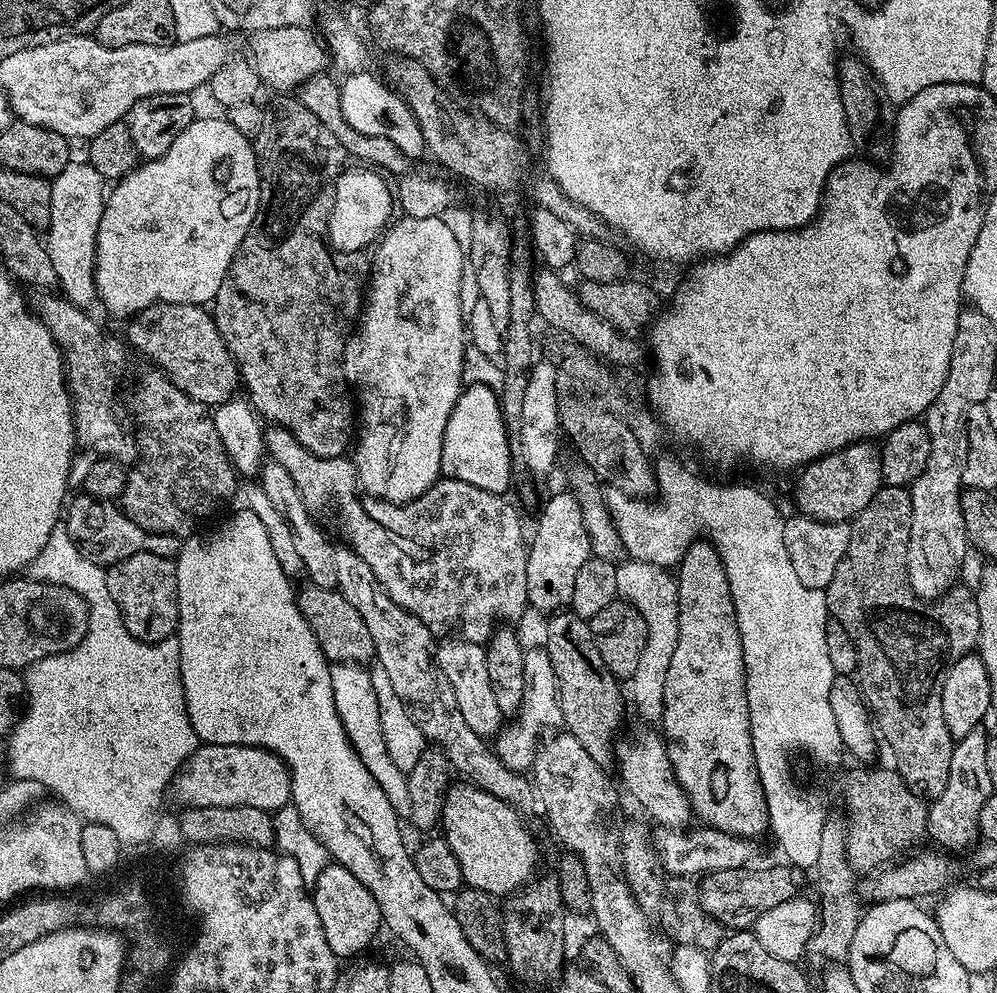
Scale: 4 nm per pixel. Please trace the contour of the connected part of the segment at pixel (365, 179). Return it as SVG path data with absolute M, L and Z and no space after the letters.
M368 166L345 167L336 180L334 210L328 222L329 245L338 253L365 251L389 227L394 212L394 192L379 171Z

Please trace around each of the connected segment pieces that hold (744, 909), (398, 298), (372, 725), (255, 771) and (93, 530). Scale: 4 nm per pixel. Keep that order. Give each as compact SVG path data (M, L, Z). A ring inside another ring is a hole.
M780 862L777 868L768 868L765 872L755 872L754 869L749 866L717 870L699 877L698 898L702 902L702 910L706 910L706 914L710 914L717 925L725 924L728 930L748 930L767 916L770 910L774 910L774 906L797 899L800 880L796 876L799 875L787 863Z
M404 216L400 221L398 220L383 233L382 239L375 245L376 256L374 252L370 291L367 293L366 303L362 309L362 319L344 346L344 379L354 389L354 396L358 401L358 439L354 444L358 484L365 493L368 491L372 498L379 498L393 506L401 506L417 500L427 488L436 483L441 475L442 438L446 434L446 422L450 418L450 410L454 410L454 402L458 402L464 384L462 370L466 347L466 312L465 309L460 309L460 279L463 276L465 279L466 276L466 250L458 242L456 229L438 216L434 218Z
M335 664L331 667L331 690L334 692L335 709L338 710L339 720L342 722L347 738L351 741L360 760L376 778L392 807L398 812L407 809L407 775L394 765L394 761L386 749L380 727L378 701L369 671L357 664Z
M201 743L193 752L170 785L171 795L176 795L178 803L185 809L194 807L236 807L252 806L260 811L275 814L292 799L292 778L283 760L265 748L242 746L241 744L205 744Z
M76 494L66 504L66 527L74 546L82 554L82 558L90 558L90 562L107 566L126 559L130 554L149 552L159 556L177 557L180 554L181 537L169 535L159 536L157 532L147 532L138 526L115 503L99 500L93 496Z

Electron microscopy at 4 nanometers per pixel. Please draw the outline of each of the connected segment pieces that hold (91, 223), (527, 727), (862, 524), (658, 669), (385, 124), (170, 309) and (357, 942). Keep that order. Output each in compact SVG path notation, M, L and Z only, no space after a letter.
M72 160L63 168L62 172L51 179L51 214L48 219L52 235L45 241L47 256L50 258L52 267L57 278L57 285L62 289L64 298L77 307L86 308L96 295L96 240L98 224L101 222L101 214L106 199L106 181L103 176L94 170L92 164L86 160Z
M542 646L529 647L524 653L524 703L520 706L518 718L509 723L512 725L501 727L496 733L494 751L507 768L521 774L527 773L536 761L545 735L544 727L560 723L560 698L556 695L556 675L548 651Z
M881 486L878 494L874 494L874 498L870 498L867 506L851 521L850 546L846 546L846 554L842 558L842 562L838 562L836 577L828 583L824 597L828 603L829 617L837 620L846 630L846 634L850 634L850 638L854 642L858 654L854 676L858 681L860 695L864 697L864 702L868 705L871 715L874 717L875 727L878 729L883 743L885 740L888 743L889 750L892 751L893 762L891 761L891 763L894 765L894 771L921 796L935 798L942 794L942 790L946 790L947 778L950 774L950 754L954 743L950 730L946 730L946 717L942 715L942 686L950 666L954 666L954 662L958 662L958 658L969 655L975 649L976 639L980 633L980 623L978 622L978 606L976 605L975 595L971 591L967 592L966 589L960 588L961 586L953 586L946 595L931 602L925 602L914 594L914 590L908 584L908 563L906 562L911 521L911 491L908 488Z
M631 558L625 559L625 564L622 563L616 569L616 577L618 578L618 596L619 599L628 601L638 610L638 614L642 614L642 619L646 622L646 630L648 631L648 637L646 638L646 646L642 650L642 658L638 658L638 670L634 670L632 679L630 681L630 687L632 687L632 696L630 692L630 700L636 703L636 712L642 719L648 723L648 726L656 726L664 719L664 683L666 682L666 670L670 670L670 658L674 655L674 646L676 645L676 639L678 638L678 594L676 593L676 578L675 575L669 569L659 568L654 566L650 560L633 560Z
M363 70L343 77L339 85L342 117L354 130L364 135L374 135L394 142L395 146L402 150L402 154L408 157L417 158L422 154L425 155L424 135L407 100L399 91L393 90L387 83L384 85L378 77L371 76L369 72Z
M152 304L149 306L149 308L143 308L141 312L137 312L135 316L131 317L131 319L127 321L127 324L129 342L132 343L133 346L136 347L146 359L153 360L153 362L156 363L153 365L155 365L159 371L163 372L168 379L174 381L174 383L176 383L177 386L179 386L179 388L183 390L184 393L190 398L200 400L201 398L205 398L204 396L209 396L209 398L212 399L212 402L216 402L221 399L220 388L222 391L228 392L224 394L235 393L232 391L234 391L235 388L238 388L238 365L236 361L232 359L231 354L229 354L228 347L224 345L224 339L218 330L218 326L216 325L215 315L213 315L213 313L209 311L207 307L199 304Z
M329 862L310 885L310 895L314 910L318 910L318 922L322 922L322 934L337 958L358 955L375 938L376 931L381 931L382 921L374 894L341 864Z

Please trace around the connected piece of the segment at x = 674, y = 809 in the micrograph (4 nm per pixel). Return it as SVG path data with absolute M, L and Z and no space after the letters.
M648 730L645 736L630 741L628 748L620 749L617 754L615 751L614 760L616 756L620 763L619 783L622 788L624 783L623 791L628 791L648 811L649 821L657 820L660 828L683 829L693 823L694 813L682 786L676 780L665 741L652 732L655 731Z

